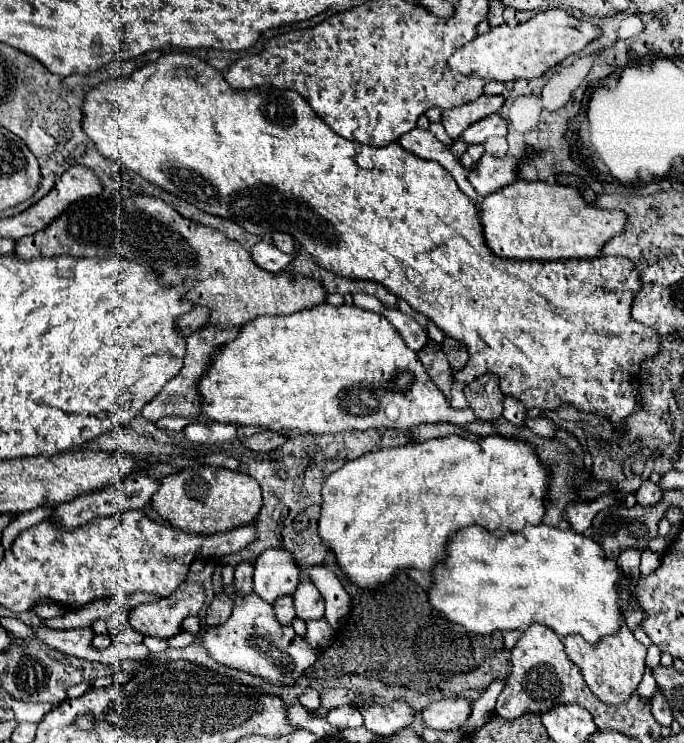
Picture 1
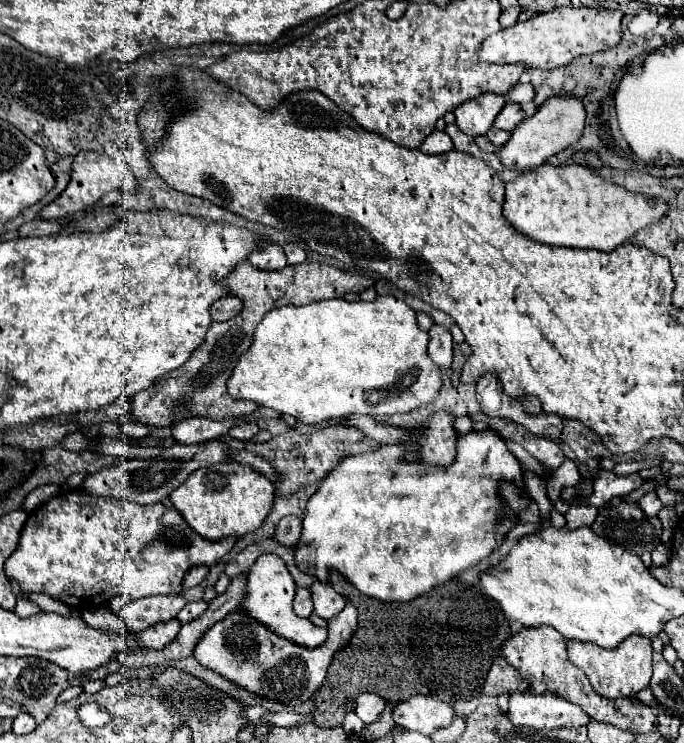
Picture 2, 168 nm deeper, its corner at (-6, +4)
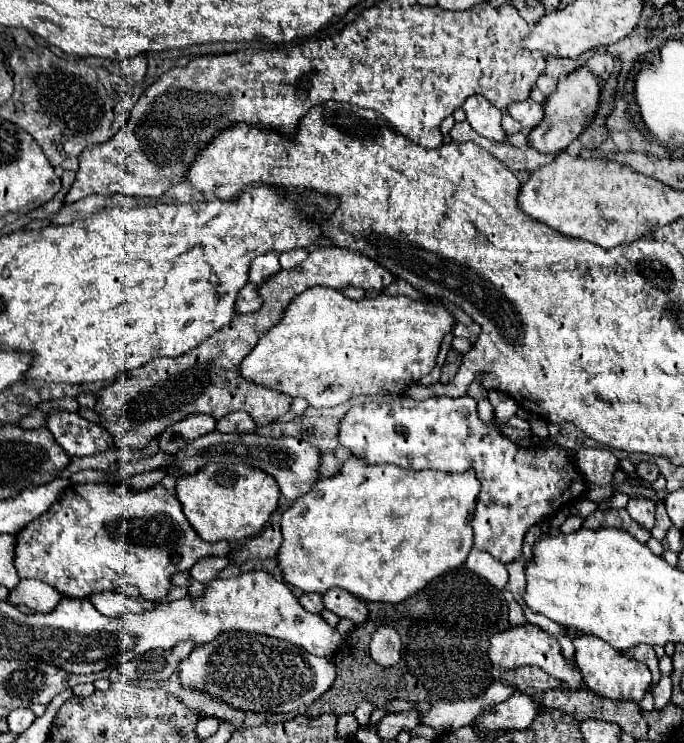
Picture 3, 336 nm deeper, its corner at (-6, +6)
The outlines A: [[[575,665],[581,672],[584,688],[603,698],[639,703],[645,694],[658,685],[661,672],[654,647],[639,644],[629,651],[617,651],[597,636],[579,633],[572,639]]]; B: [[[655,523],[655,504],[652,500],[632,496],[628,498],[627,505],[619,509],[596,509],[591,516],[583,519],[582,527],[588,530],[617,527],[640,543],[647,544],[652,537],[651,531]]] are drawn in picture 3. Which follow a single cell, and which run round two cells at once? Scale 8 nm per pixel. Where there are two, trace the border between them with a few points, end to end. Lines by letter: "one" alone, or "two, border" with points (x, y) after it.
A: two, border (622, 652), (625, 656), (641, 661), (645, 665), (649, 670), (652, 686)
B: two, border (625, 506), (625, 510), (632, 519), (651, 530)

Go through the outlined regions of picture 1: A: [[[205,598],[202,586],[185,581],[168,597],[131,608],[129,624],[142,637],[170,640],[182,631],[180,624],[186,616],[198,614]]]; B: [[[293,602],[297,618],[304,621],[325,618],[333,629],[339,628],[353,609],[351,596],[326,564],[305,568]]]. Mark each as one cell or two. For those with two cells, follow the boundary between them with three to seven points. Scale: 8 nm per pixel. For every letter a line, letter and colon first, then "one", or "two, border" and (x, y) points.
A: one
B: two, border (305, 575), (317, 588), (324, 600), (324, 617)

